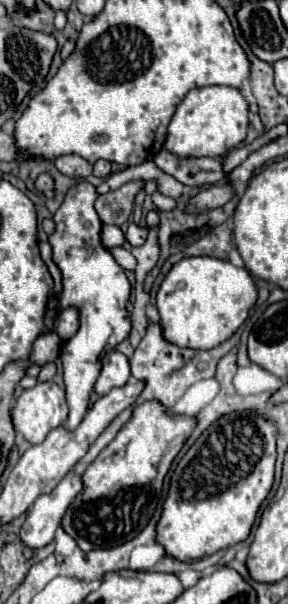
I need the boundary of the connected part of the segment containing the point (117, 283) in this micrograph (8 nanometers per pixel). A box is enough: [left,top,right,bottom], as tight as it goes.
[49,182,131,430]

